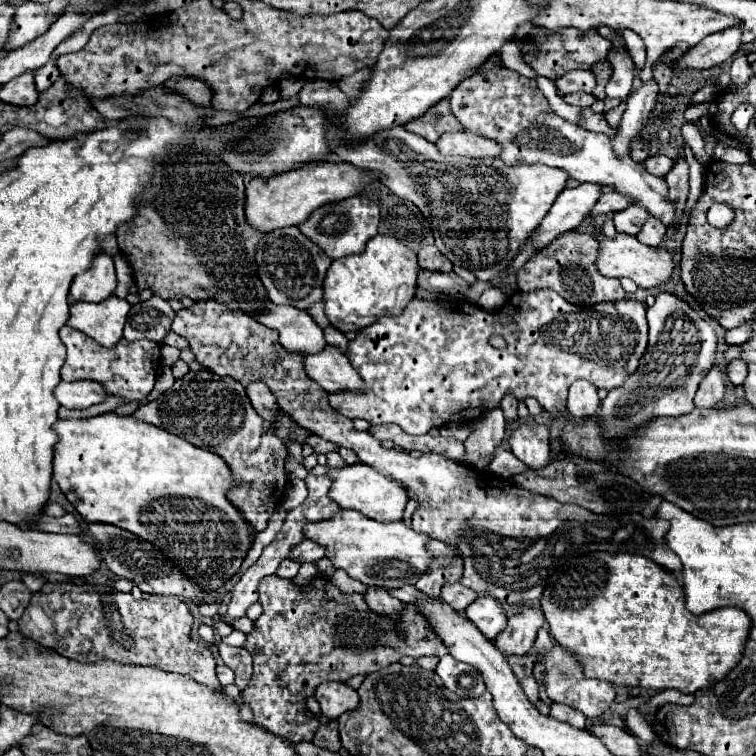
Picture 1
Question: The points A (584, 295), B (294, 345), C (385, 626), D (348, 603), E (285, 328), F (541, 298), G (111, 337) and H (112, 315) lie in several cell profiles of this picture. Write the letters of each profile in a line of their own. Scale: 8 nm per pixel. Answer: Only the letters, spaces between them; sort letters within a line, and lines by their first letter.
A
B E
C D
F
G H

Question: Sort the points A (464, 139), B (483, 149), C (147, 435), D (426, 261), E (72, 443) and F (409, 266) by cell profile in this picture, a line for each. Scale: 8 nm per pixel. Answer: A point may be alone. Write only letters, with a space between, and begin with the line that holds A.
A B
C E
D
F

